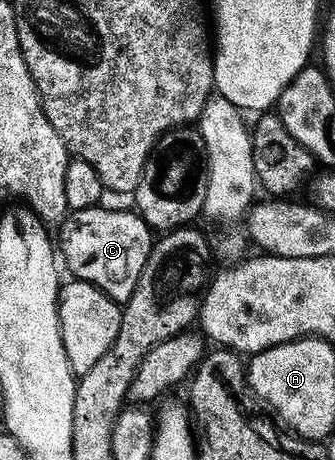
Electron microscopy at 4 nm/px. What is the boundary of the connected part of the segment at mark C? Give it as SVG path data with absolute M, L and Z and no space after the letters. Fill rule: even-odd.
M102 207L70 212L57 229L59 232L58 236L56 232L56 244L60 249L65 271L67 268L73 279L94 284L114 300L125 302L132 290L136 290L140 270L144 270L144 262L148 262L152 229L137 211L125 212L122 208Z

